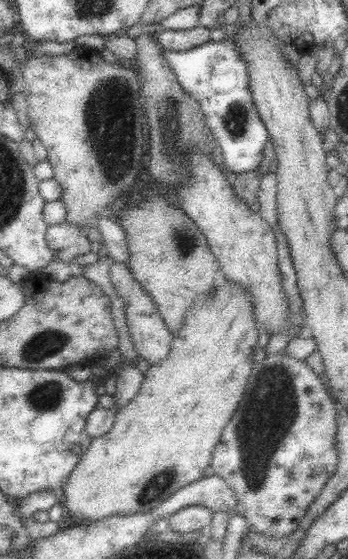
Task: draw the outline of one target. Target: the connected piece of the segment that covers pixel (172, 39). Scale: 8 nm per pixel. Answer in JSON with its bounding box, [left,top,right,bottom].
[156,25,212,51]

